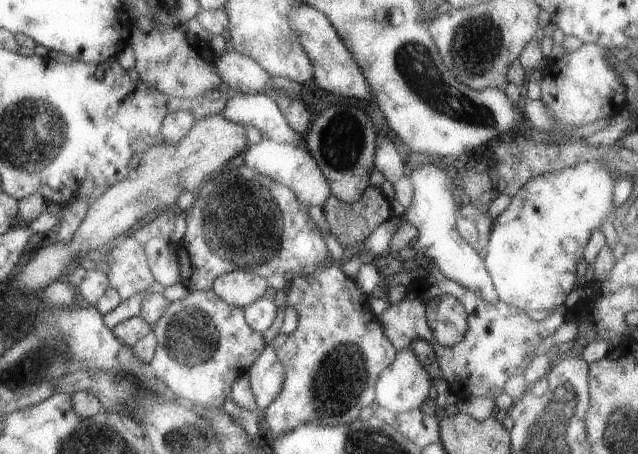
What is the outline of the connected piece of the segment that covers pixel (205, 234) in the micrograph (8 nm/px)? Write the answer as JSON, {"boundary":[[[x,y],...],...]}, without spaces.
{"boundary":[[[244,164],[237,166],[232,170],[221,170],[215,175],[208,176],[208,179],[204,180],[204,182],[198,186],[198,189],[195,192],[195,198],[192,200],[192,204],[190,204],[190,208],[182,212],[182,214],[184,214],[185,218],[185,230],[182,234],[182,238],[180,238],[180,241],[177,243],[175,256],[176,262],[178,262],[180,284],[182,284],[189,292],[209,290],[210,286],[212,286],[212,282],[214,282],[218,276],[234,270],[250,272],[250,274],[262,276],[262,278],[270,277],[274,274],[285,275],[286,273],[297,276],[307,276],[308,274],[313,274],[321,266],[331,261],[321,234],[315,229],[309,218],[307,207],[304,206],[304,204],[300,204],[300,202],[296,200],[294,194],[286,186],[267,178],[266,176],[257,174],[254,170],[247,168]]]}

